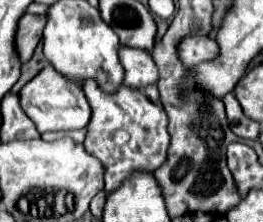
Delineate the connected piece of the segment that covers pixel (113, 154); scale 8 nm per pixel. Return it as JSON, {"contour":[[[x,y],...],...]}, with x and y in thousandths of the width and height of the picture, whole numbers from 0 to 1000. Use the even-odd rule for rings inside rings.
{"contour":[[[323,356],[308,401],[331,428],[331,455],[354,491],[346,545],[331,563],[331,617],[316,662],[338,698],[369,707],[399,761],[399,860],[422,869],[445,851],[468,806],[483,806],[506,770],[567,770],[582,779],[627,716],[643,662],[643,599],[635,599],[635,518],[612,473],[589,473],[559,446],[536,401],[490,401],[483,383],[445,392],[430,419],[399,419],[369,365]],[[445,590],[483,599],[483,635],[445,653]]]}

